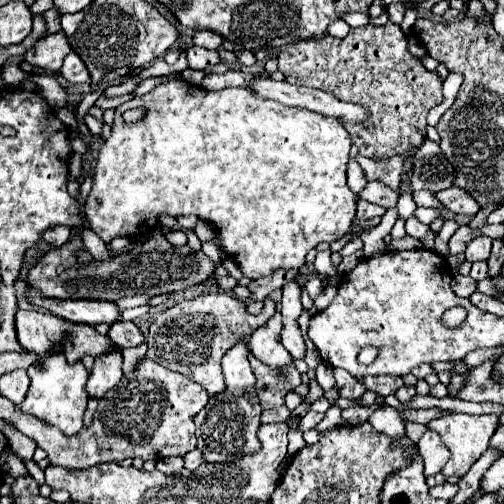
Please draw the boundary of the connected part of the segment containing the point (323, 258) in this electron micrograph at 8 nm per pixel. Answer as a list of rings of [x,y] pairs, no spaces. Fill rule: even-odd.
[[[322,250],[322,252],[318,252],[318,256],[316,256],[316,260],[314,260],[314,268],[316,268],[316,272],[318,274],[326,274],[326,276],[336,276],[336,268],[332,266],[332,262],[330,262],[330,250]]]

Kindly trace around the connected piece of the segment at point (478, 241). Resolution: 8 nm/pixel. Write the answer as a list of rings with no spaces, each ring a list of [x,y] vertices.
[[[476,236],[468,246],[466,246],[466,260],[478,262],[478,260],[488,260],[492,250],[492,238],[488,236]]]

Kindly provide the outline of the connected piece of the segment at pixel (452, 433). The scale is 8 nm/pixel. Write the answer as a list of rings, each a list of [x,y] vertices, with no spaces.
[[[444,412],[442,416],[434,418],[428,422],[428,430],[434,430],[440,434],[442,442],[448,446],[448,450],[452,452],[448,464],[444,466],[444,476],[456,474],[456,476],[464,476],[470,466],[488,450],[488,440],[492,438],[492,434],[496,432],[500,424],[500,418],[496,414],[484,414],[484,416],[470,416],[470,414],[456,414],[456,412]]]

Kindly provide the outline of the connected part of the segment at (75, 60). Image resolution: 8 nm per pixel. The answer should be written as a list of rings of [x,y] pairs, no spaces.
[[[70,52],[64,58],[64,66],[60,68],[60,74],[70,82],[70,84],[80,84],[80,82],[88,82],[88,70],[84,66],[84,62],[80,60],[80,56],[76,52]]]

